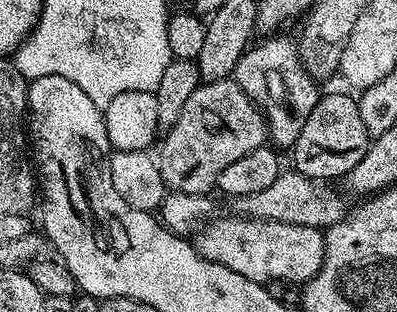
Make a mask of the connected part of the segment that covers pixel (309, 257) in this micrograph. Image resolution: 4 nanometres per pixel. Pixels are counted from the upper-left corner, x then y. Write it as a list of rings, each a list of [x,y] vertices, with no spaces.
[[[231,216],[216,221],[202,236],[198,249],[206,260],[246,276],[246,280],[265,284],[284,281],[303,284],[322,268],[324,259],[324,230],[314,226],[294,226],[271,222],[265,218]]]

